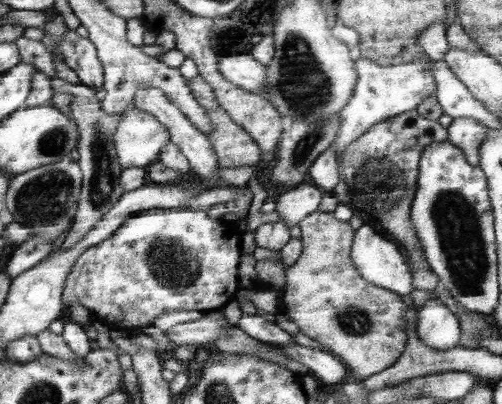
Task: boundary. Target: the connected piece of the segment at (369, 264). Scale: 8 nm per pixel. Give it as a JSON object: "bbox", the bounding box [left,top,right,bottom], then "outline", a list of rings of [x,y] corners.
{"bbox":[351,223,414,296],"outline":[[[365,223],[356,229],[351,255],[359,274],[375,286],[393,291],[399,296],[405,296],[414,289],[410,266],[401,254],[400,248],[377,228],[372,228]]]}

